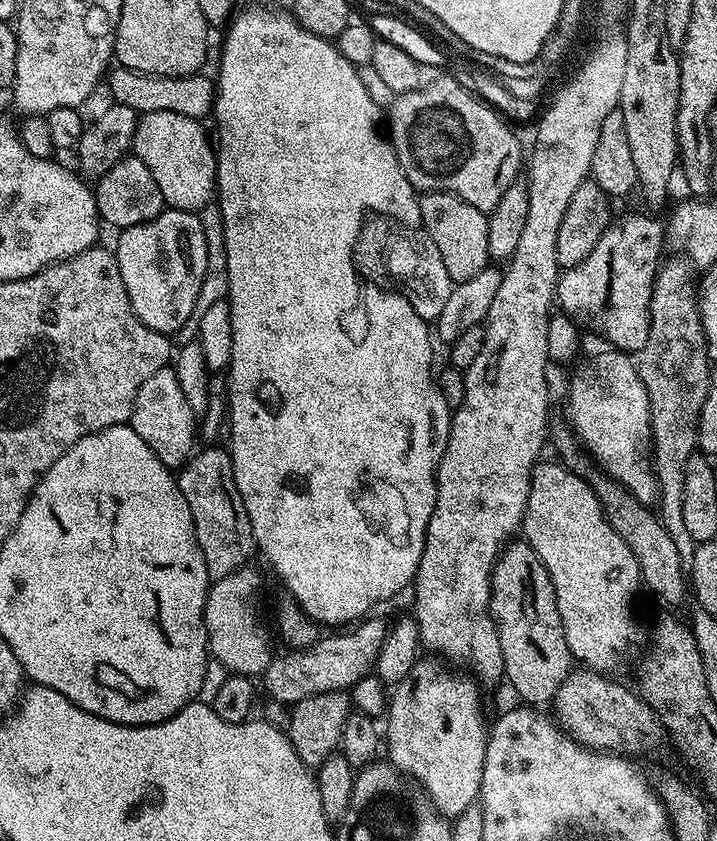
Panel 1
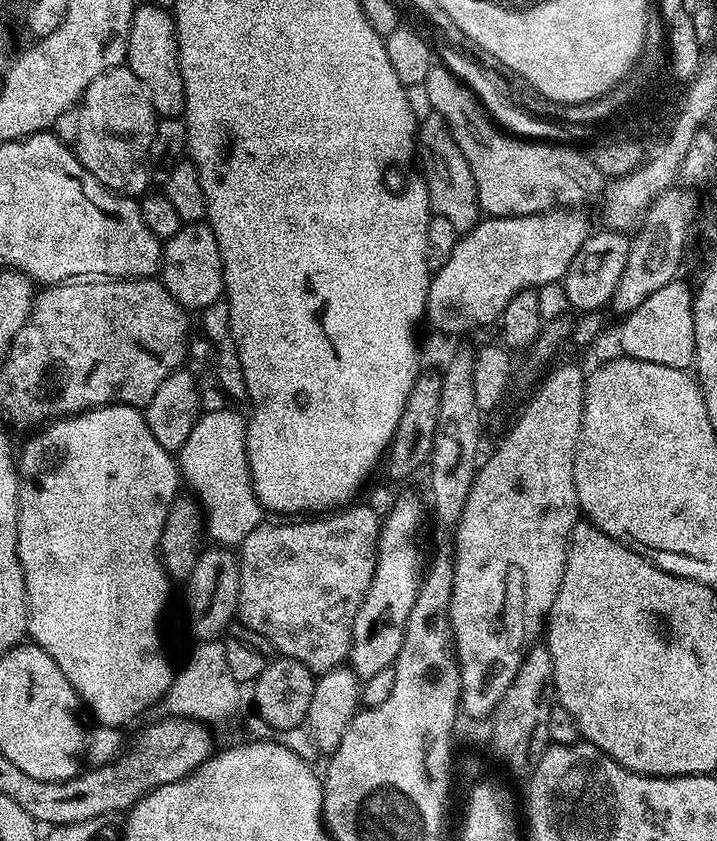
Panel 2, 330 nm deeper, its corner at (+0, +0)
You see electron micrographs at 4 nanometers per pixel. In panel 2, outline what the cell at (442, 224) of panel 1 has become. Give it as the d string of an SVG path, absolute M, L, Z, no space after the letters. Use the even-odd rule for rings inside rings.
M429 111L427 115L418 124L418 160L420 156L424 163L422 183L428 187L428 203L435 215L447 218L455 226L457 233L463 234L482 219L474 174L470 174L470 162L466 162L462 150L458 150L458 142L454 142L446 126L446 118L433 111Z

